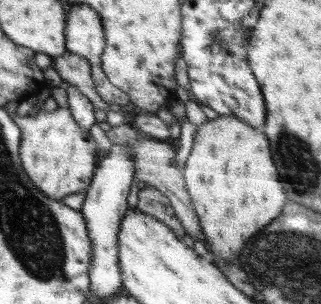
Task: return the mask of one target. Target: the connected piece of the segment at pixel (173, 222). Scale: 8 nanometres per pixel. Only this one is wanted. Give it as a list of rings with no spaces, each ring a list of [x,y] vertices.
[[[145,187],[138,192],[138,203],[136,206],[141,212],[160,220],[163,224],[167,224],[169,228],[181,236],[186,235],[183,225],[177,218],[176,211],[172,207],[168,196],[155,187]]]

